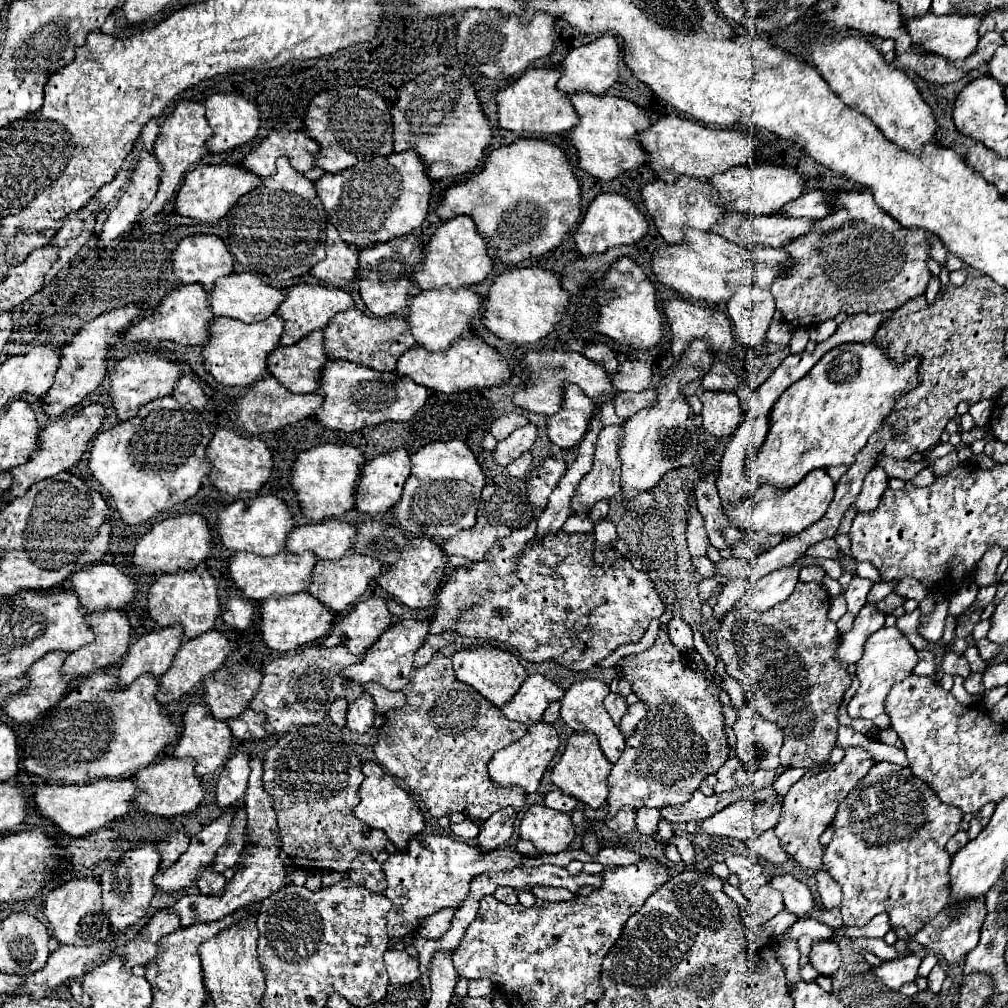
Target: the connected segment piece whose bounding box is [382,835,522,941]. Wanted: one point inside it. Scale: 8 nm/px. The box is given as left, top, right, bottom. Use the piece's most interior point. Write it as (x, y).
(436, 871)

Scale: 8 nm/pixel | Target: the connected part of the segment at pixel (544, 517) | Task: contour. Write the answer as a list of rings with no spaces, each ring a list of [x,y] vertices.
[[[598,409],[596,417],[592,419],[590,431],[584,437],[584,443],[578,447],[578,459],[566,471],[566,475],[560,479],[560,483],[556,485],[556,489],[552,491],[552,495],[548,499],[546,509],[538,517],[538,529],[536,529],[534,543],[540,543],[540,539],[544,535],[558,533],[562,529],[564,521],[570,517],[570,513],[572,513],[570,499],[572,499],[572,495],[576,491],[576,485],[584,477],[584,473],[588,473],[588,469],[592,467],[592,455],[594,455],[596,437],[598,437],[600,429],[602,429],[602,421],[600,421],[600,409]]]

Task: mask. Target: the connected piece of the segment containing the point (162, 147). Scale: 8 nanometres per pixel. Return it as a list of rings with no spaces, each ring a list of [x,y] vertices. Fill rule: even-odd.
[[[178,101],[174,113],[162,123],[158,139],[156,139],[154,149],[152,149],[154,157],[162,165],[162,175],[160,175],[158,193],[152,199],[150,207],[142,213],[140,219],[148,219],[148,217],[160,213],[162,207],[174,197],[174,193],[180,187],[182,175],[188,171],[190,163],[198,163],[206,155],[206,139],[210,135],[212,135],[212,129],[208,127],[208,121],[206,121],[206,115],[204,115],[204,105],[202,103],[194,103],[194,101]]]

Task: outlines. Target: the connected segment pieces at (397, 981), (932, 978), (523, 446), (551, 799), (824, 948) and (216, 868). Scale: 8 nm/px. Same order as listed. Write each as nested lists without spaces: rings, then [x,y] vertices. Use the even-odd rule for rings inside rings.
[[[388,949],[384,953],[384,963],[386,963],[388,975],[390,975],[390,983],[394,983],[394,985],[406,985],[420,977],[418,961],[414,957],[410,957],[406,951]]]
[[[936,965],[936,967],[930,971],[930,975],[928,975],[928,989],[930,989],[932,993],[940,993],[944,979],[946,979],[946,975],[944,975],[942,967]]]
[[[534,423],[516,429],[510,437],[498,443],[498,447],[494,449],[494,461],[498,461],[500,465],[512,463],[516,457],[520,457],[534,445],[536,437],[538,437],[538,427]]]
[[[554,789],[546,795],[544,805],[550,809],[556,809],[556,811],[562,811],[562,813],[570,813],[578,805],[578,801],[570,795],[564,795],[560,789]]]
[[[814,941],[812,943],[810,963],[820,975],[832,977],[840,967],[840,959],[842,957],[840,957],[840,949],[836,943],[832,943],[832,941]]]
[[[244,811],[236,813],[236,831],[230,833],[228,841],[224,843],[224,847],[220,849],[220,853],[214,857],[210,869],[214,873],[224,873],[228,867],[236,867],[240,853],[246,845],[246,835],[244,835],[244,827],[246,827],[246,817],[238,817],[238,815],[246,815]]]

